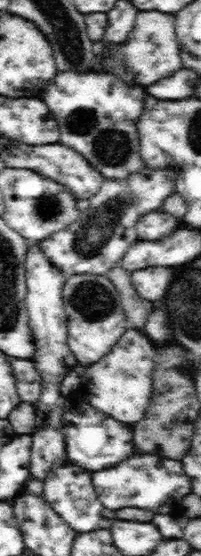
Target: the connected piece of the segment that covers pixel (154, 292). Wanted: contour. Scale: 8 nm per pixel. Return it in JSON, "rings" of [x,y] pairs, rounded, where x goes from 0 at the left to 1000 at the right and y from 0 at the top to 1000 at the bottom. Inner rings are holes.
{"rings":[[[851,480],[697,482],[652,491],[657,514],[706,538],[801,547],[866,495]]]}

